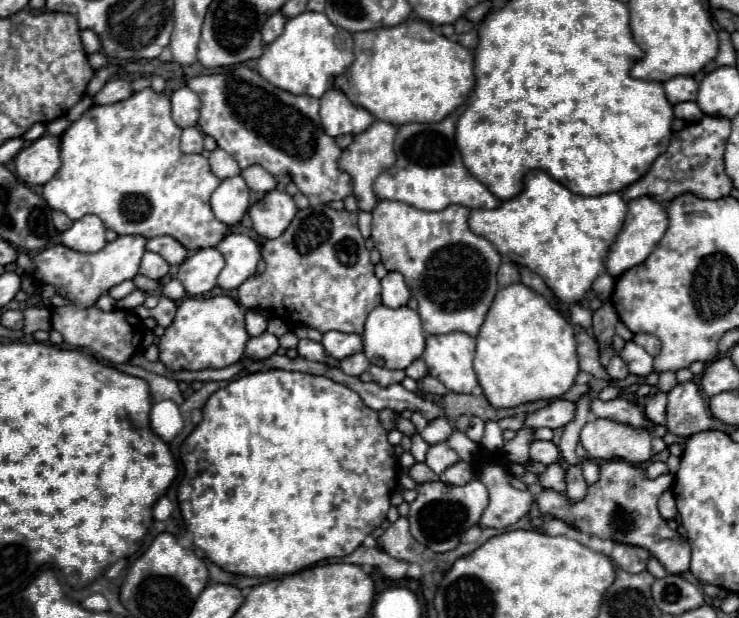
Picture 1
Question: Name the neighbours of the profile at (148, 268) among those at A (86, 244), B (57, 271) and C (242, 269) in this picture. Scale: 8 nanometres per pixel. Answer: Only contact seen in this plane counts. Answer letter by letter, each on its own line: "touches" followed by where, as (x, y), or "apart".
A: apart
B: touches (140, 261)
C: apart

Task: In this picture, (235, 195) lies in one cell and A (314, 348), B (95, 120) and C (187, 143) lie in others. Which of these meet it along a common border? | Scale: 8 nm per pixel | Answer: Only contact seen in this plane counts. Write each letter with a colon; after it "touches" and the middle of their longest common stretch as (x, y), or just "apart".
A: apart
B: touches (213, 212)
C: apart

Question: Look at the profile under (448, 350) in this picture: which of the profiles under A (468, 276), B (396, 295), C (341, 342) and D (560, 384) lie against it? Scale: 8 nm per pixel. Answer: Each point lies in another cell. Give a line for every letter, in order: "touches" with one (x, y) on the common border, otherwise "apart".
A: touches (452, 331)
B: apart
C: apart
D: touches (472, 361)

